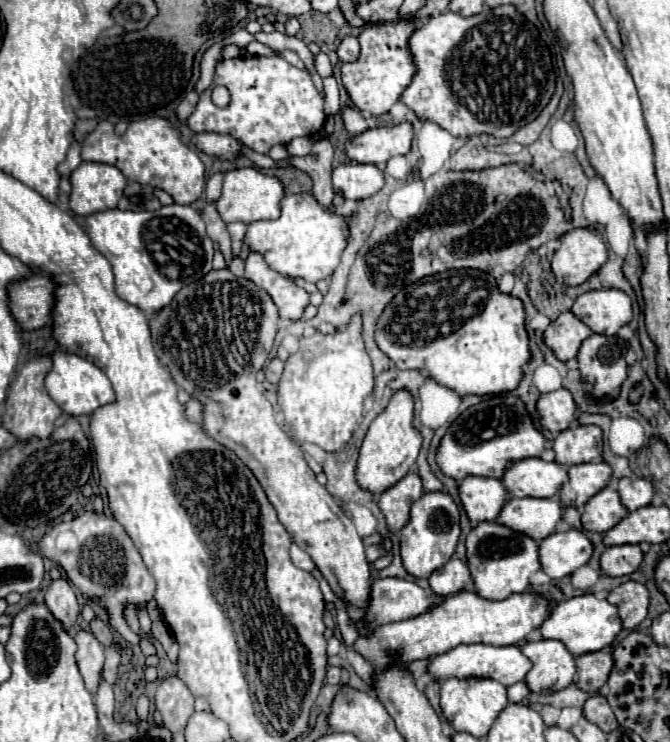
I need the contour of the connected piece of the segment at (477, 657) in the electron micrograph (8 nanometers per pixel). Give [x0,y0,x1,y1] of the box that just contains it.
[428,645,532,687]

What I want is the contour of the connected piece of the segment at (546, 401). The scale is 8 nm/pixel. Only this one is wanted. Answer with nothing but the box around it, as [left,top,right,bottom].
[536,389,576,433]

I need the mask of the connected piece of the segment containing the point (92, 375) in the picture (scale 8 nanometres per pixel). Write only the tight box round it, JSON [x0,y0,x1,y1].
[46,351,114,415]

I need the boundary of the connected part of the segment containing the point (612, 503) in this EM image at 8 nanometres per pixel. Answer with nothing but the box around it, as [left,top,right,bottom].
[582,487,626,533]

